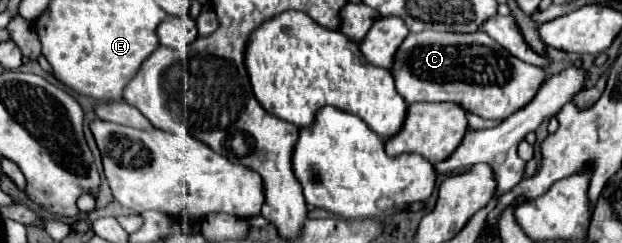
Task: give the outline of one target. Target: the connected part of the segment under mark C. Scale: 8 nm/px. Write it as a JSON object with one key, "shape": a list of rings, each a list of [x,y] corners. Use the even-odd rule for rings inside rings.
{"shape":[[[423,30],[419,34],[409,34],[405,42],[397,48],[393,56],[393,78],[395,88],[403,96],[407,104],[413,102],[455,102],[465,108],[465,112],[477,114],[489,120],[505,120],[513,112],[521,110],[521,106],[529,104],[531,98],[543,84],[545,74],[539,66],[531,66],[521,62],[519,58],[511,56],[503,46],[499,46],[493,38],[485,32],[471,32],[471,34],[457,34],[457,32],[433,32]]]}

